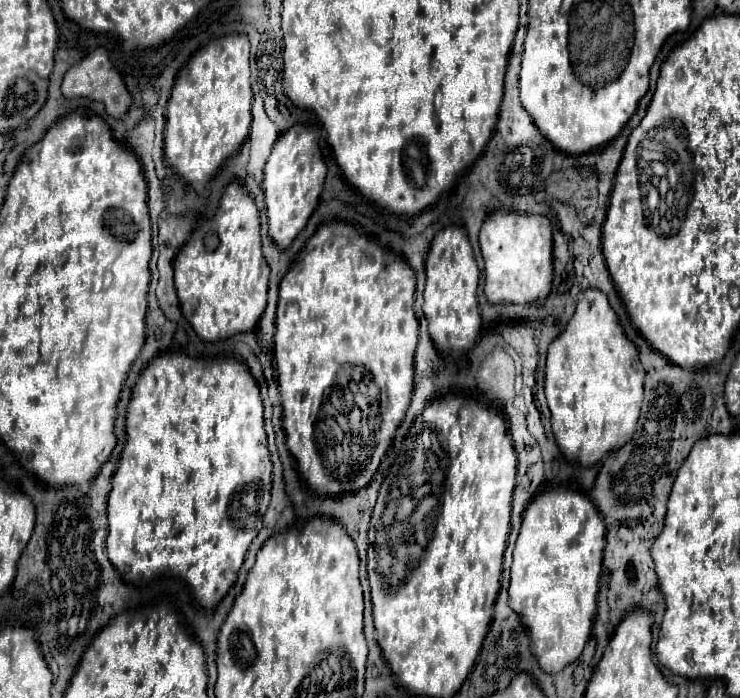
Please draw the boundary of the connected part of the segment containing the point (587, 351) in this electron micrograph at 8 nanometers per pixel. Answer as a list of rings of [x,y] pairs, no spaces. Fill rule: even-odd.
[[[586,290],[586,294],[578,298],[576,312],[570,318],[566,330],[548,348],[544,388],[548,408],[552,412],[552,432],[562,454],[570,462],[594,466],[604,456],[630,442],[640,416],[642,386],[644,370],[638,362],[638,348],[622,334],[622,328],[618,326],[618,318],[610,308],[606,294],[600,294],[598,290]]]

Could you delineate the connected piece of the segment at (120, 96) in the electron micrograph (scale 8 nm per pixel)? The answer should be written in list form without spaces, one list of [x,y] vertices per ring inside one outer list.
[[[96,48],[94,52],[90,52],[86,58],[82,58],[78,64],[74,64],[66,74],[64,74],[64,82],[62,82],[62,94],[64,98],[90,98],[90,100],[98,100],[104,104],[106,112],[116,118],[122,120],[128,114],[128,108],[132,104],[132,98],[124,86],[124,80],[120,78],[120,74],[114,70],[114,66],[108,60],[108,52],[104,48]]]

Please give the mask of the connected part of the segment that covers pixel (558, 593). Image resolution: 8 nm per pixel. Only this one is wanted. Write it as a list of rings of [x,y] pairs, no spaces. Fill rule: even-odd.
[[[556,488],[538,494],[526,508],[522,528],[514,548],[514,562],[510,572],[510,608],[520,616],[532,640],[534,652],[544,672],[560,672],[576,662],[590,638],[594,616],[598,612],[598,592],[604,554],[604,526],[596,506],[582,494]]]

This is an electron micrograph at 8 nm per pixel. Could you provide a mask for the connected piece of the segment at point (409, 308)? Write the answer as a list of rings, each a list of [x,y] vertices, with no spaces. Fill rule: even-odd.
[[[330,222],[318,228],[318,232],[312,236],[314,248],[304,256],[302,262],[294,264],[290,272],[284,276],[280,284],[280,298],[278,298],[278,312],[276,312],[276,346],[274,346],[274,362],[276,362],[276,374],[278,374],[278,386],[280,386],[280,400],[282,400],[282,428],[286,434],[286,444],[290,454],[296,460],[298,472],[304,478],[306,486],[318,494],[318,496],[342,496],[342,494],[354,494],[362,488],[366,488],[374,474],[386,456],[388,448],[392,446],[392,440],[396,436],[398,426],[404,420],[404,414],[410,406],[412,390],[414,390],[414,354],[418,346],[418,320],[414,314],[414,288],[416,278],[412,268],[406,260],[396,256],[390,250],[384,250],[376,244],[376,240],[370,240],[368,236],[360,236],[352,226],[344,222]],[[344,378],[342,386],[344,390],[356,390],[356,394],[332,394],[332,380]]]

